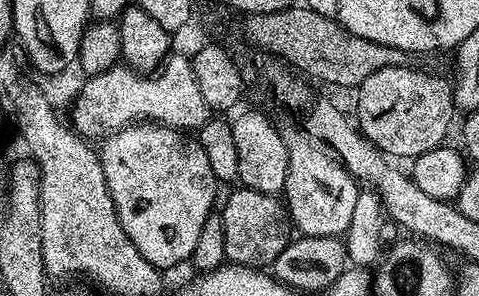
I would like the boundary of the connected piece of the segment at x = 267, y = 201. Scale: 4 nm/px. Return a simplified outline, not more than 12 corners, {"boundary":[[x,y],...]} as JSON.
{"boundary":[[237,186],[220,213],[228,263],[265,270],[291,239],[277,196]]}

